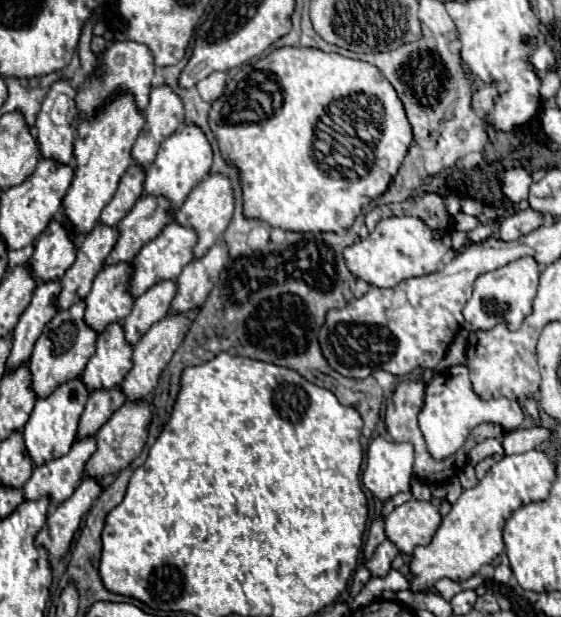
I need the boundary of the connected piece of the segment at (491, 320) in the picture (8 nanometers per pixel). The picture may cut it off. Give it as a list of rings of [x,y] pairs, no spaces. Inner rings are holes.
[[[521,257],[497,271],[483,273],[475,281],[475,289],[471,299],[463,309],[465,323],[471,331],[477,329],[491,329],[493,325],[505,321],[509,329],[519,329],[523,319],[533,311],[533,299],[539,287],[539,269],[533,257]]]

